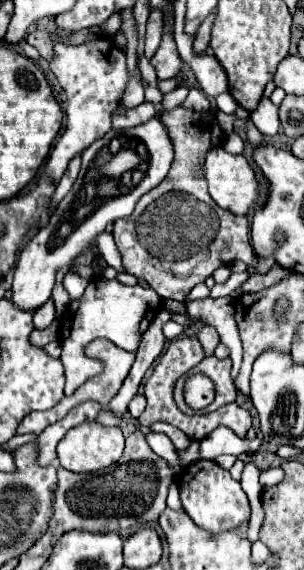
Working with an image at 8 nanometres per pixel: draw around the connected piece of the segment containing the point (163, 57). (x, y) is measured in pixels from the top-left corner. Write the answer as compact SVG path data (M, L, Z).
M165 28L165 32L163 32L161 46L153 56L153 66L155 66L159 78L175 78L177 72L181 70L181 58L177 54L177 48L175 48L169 28Z

